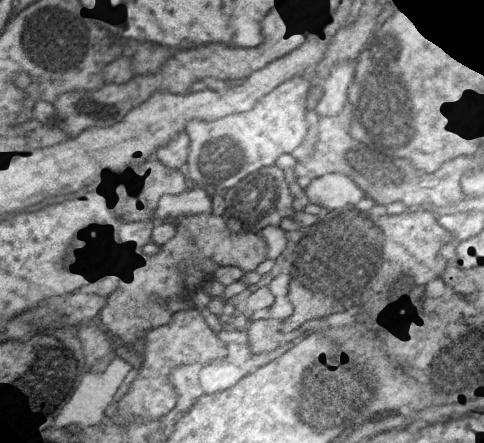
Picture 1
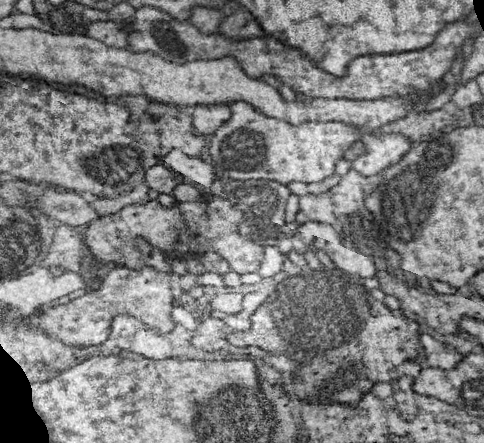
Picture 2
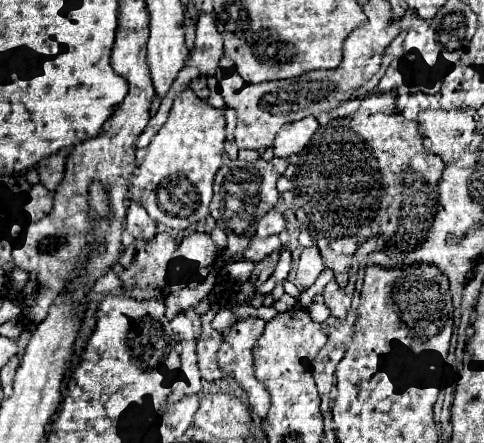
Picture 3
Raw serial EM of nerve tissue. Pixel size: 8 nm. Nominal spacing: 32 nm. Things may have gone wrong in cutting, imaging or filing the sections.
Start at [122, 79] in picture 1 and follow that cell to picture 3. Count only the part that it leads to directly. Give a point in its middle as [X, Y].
[40, 202]

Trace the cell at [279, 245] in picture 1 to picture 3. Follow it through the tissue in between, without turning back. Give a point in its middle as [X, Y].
[274, 222]

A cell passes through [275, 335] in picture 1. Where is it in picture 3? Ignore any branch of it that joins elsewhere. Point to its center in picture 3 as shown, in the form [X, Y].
[338, 300]

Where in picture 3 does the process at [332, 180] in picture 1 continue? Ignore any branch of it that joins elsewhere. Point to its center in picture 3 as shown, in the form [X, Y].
[294, 138]

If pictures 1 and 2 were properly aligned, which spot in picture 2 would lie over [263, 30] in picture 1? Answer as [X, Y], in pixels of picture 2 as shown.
[351, 68]

